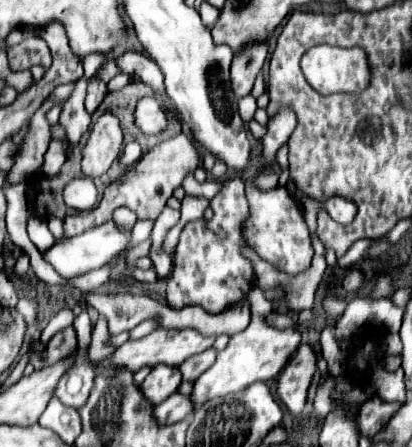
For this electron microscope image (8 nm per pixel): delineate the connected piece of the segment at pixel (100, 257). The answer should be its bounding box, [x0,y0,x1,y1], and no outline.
[43,222,131,278]

